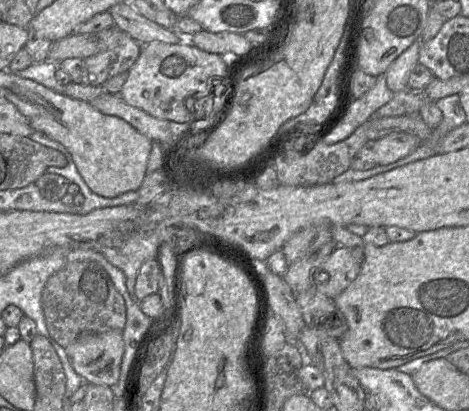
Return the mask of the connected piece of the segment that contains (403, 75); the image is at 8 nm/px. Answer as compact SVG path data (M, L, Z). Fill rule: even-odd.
M421 36L397 57L384 73L386 76L387 87L397 93L407 87L410 73L418 64L419 51L424 42Z

